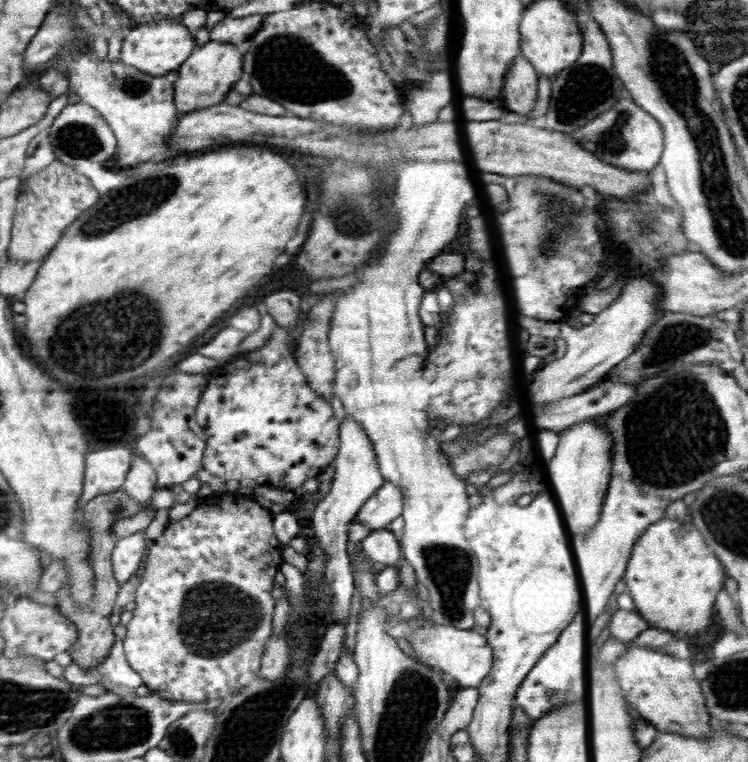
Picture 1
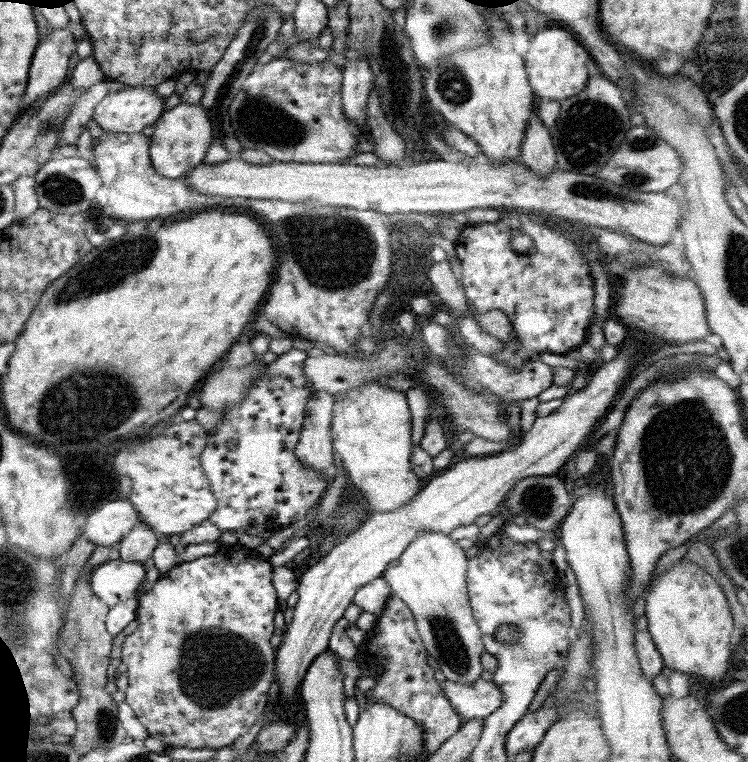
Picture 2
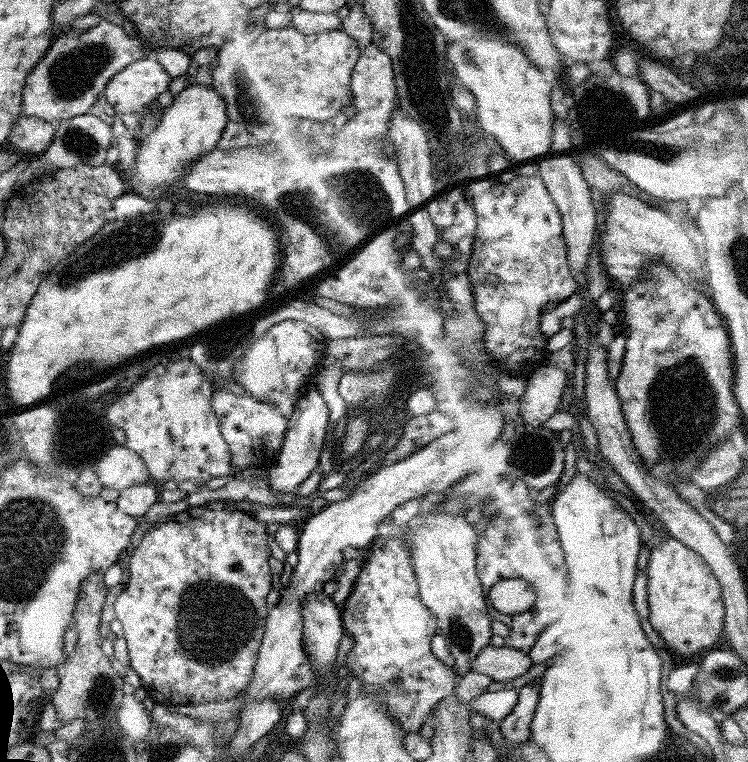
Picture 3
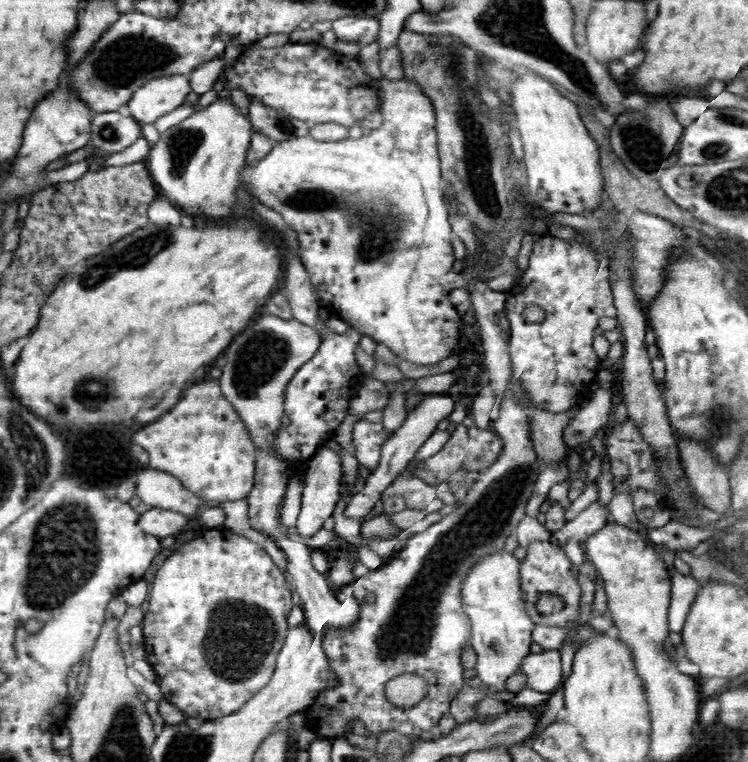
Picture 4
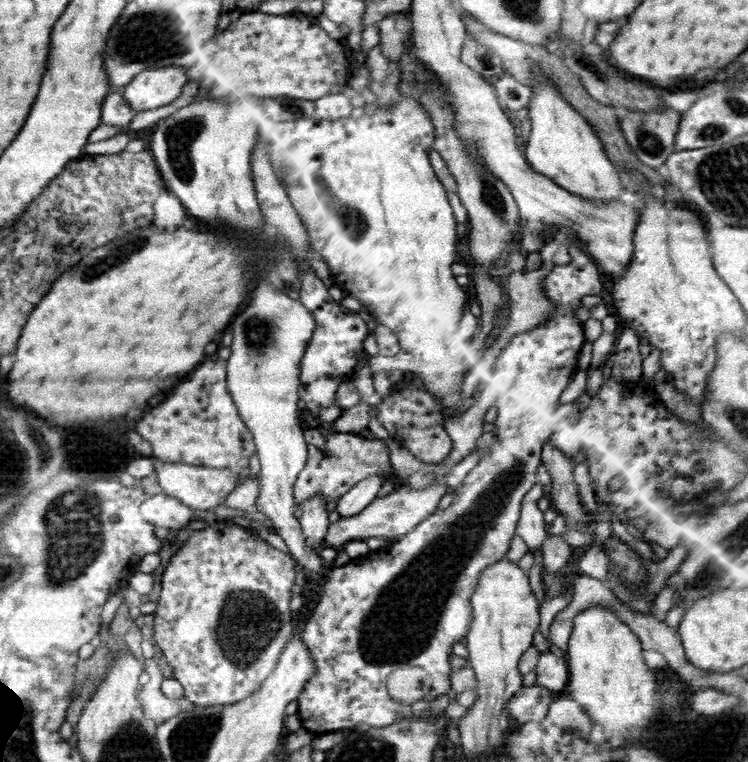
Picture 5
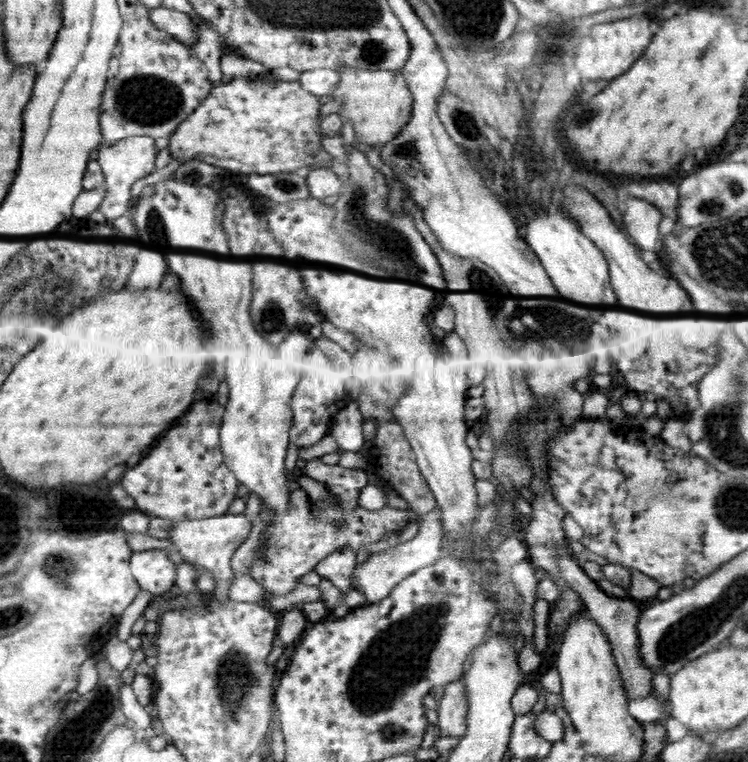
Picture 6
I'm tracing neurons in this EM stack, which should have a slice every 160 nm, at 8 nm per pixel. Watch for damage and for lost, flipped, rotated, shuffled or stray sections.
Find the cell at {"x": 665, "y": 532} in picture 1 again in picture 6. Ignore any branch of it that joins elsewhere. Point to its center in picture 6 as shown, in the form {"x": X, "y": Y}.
{"x": 716, "y": 693}

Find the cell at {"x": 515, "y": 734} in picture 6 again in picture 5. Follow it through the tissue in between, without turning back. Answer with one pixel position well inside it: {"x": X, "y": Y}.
{"x": 531, "y": 705}

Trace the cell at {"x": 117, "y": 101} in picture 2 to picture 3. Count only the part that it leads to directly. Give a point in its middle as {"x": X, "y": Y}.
{"x": 135, "y": 89}

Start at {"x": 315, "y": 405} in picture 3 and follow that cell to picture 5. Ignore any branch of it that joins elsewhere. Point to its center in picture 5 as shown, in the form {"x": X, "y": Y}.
{"x": 315, "y": 521}

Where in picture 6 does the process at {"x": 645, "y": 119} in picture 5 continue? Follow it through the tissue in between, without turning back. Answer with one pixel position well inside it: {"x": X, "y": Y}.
{"x": 642, "y": 220}

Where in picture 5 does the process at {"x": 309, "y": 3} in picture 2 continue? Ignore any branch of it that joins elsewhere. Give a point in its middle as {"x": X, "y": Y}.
{"x": 347, "y": 10}

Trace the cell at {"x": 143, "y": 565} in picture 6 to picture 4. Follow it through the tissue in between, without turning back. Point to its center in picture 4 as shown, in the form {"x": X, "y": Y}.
{"x": 162, "y": 523}

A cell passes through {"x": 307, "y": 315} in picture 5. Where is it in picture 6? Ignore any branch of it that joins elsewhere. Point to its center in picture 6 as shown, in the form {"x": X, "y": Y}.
{"x": 180, "y": 230}

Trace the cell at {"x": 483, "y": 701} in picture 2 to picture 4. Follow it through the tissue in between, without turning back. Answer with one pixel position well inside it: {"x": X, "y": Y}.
{"x": 543, "y": 670}

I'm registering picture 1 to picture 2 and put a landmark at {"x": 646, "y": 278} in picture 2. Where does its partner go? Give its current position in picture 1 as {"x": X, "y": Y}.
{"x": 637, "y": 248}

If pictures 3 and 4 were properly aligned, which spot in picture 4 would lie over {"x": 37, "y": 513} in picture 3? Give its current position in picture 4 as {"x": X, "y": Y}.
{"x": 62, "y": 523}

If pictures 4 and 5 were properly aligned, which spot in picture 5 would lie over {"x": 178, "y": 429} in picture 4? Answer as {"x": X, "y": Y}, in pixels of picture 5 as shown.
{"x": 183, "y": 412}

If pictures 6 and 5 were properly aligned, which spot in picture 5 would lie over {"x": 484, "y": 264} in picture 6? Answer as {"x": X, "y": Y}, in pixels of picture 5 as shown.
{"x": 498, "y": 193}

